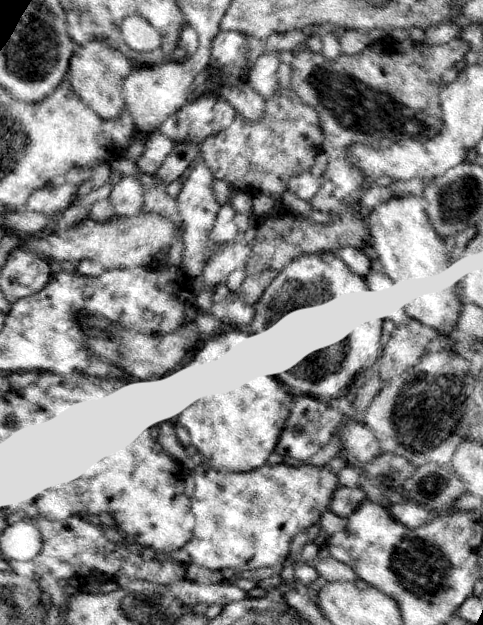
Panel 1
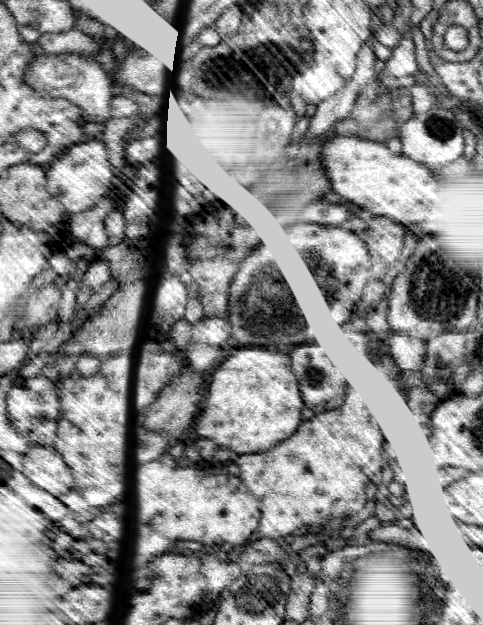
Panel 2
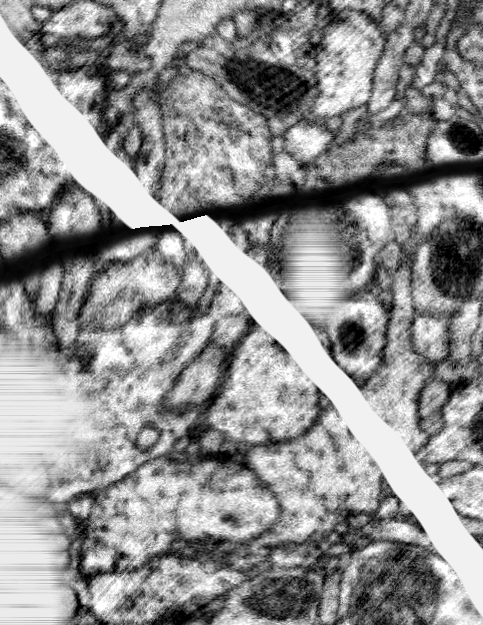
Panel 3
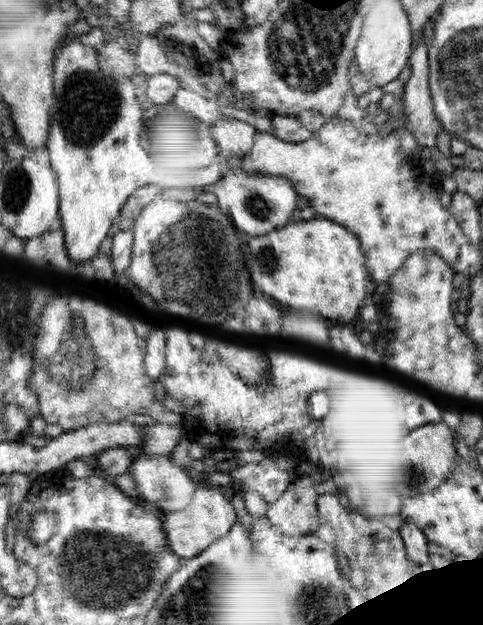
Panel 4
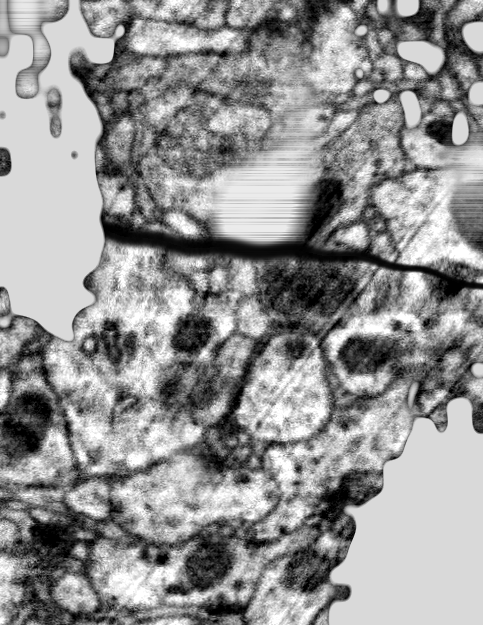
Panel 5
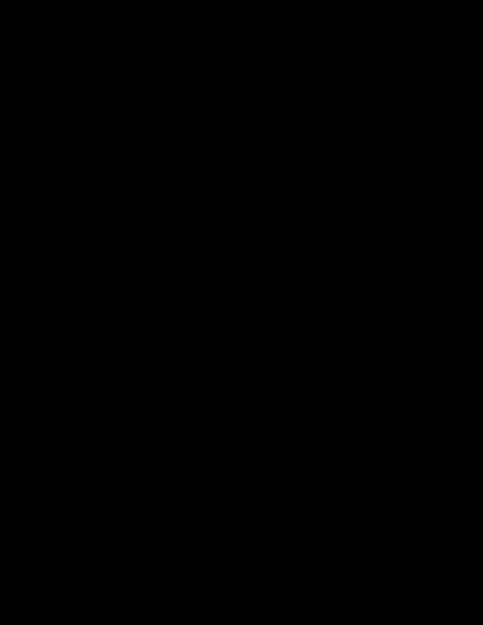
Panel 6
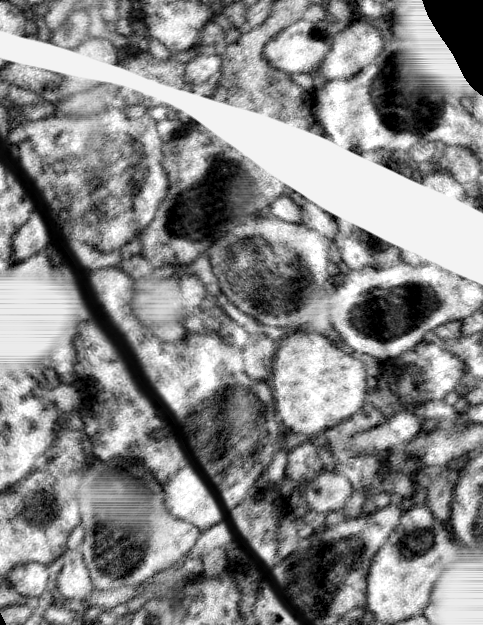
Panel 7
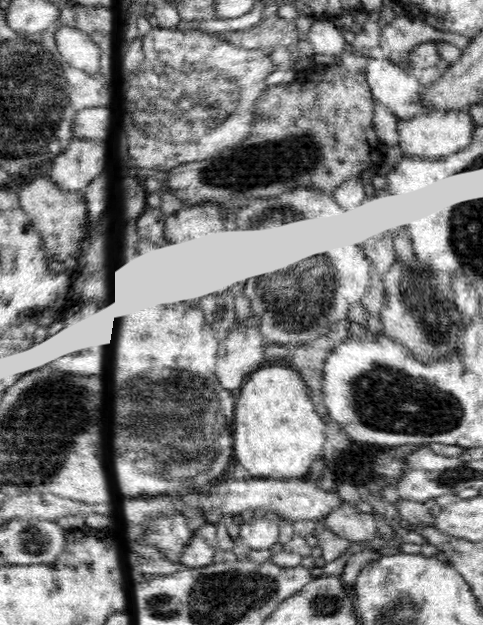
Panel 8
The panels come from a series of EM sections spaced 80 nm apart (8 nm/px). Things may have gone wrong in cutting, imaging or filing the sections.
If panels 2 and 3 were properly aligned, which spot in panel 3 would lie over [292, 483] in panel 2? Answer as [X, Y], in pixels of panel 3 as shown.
[314, 480]

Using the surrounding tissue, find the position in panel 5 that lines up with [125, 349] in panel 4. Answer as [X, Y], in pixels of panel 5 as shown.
[196, 200]

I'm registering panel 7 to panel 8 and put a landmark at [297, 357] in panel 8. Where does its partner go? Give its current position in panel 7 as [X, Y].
[310, 324]

